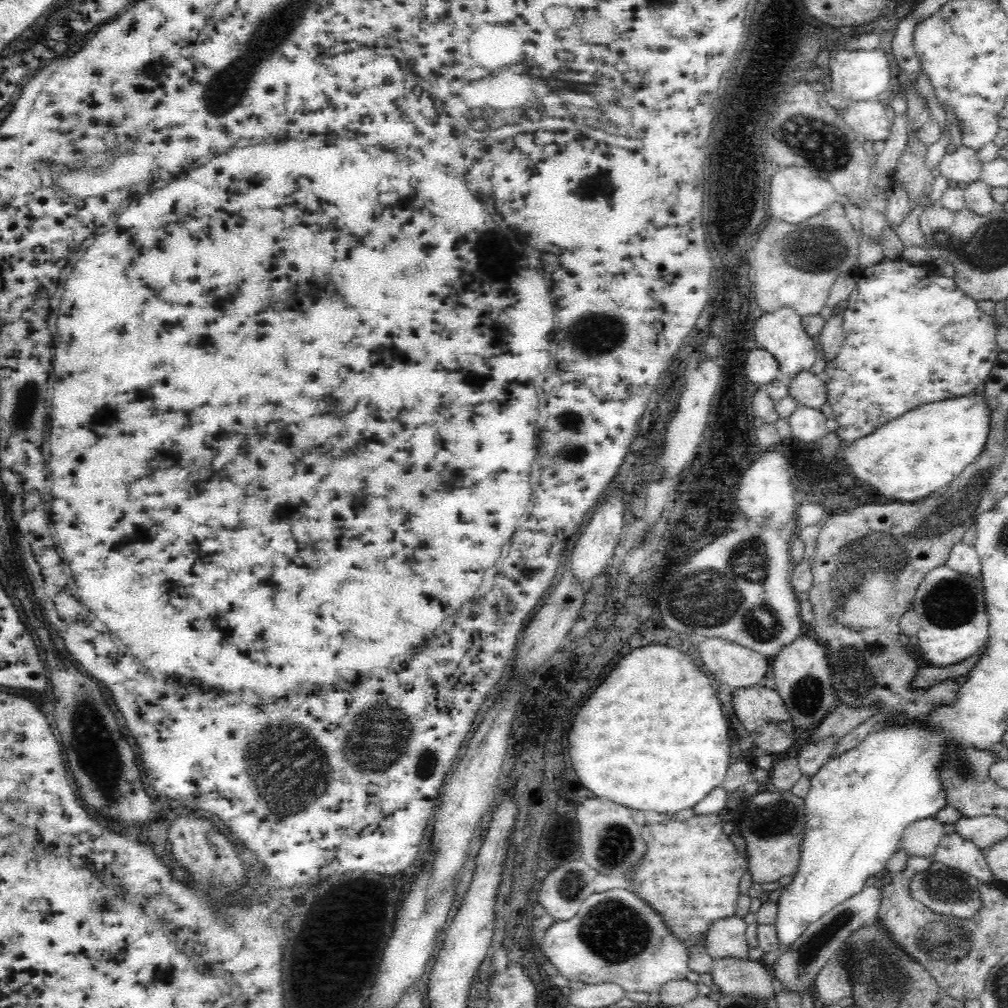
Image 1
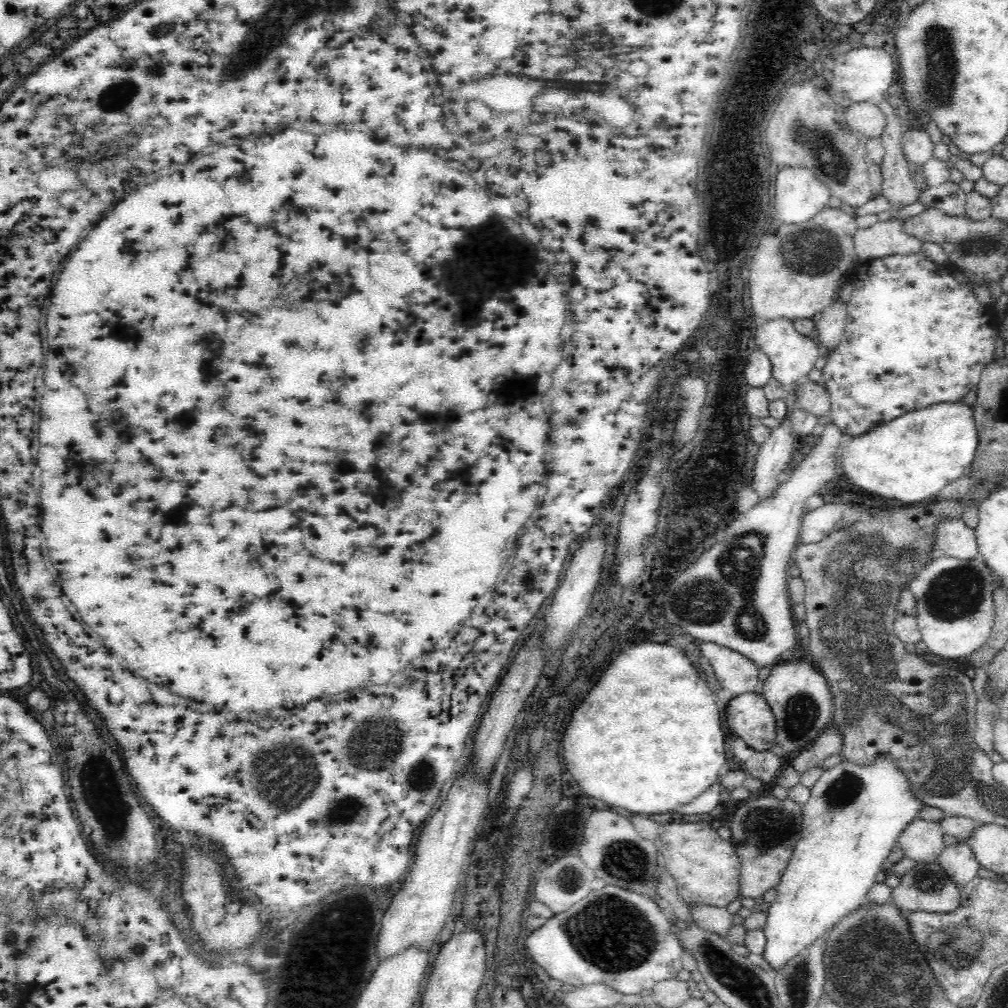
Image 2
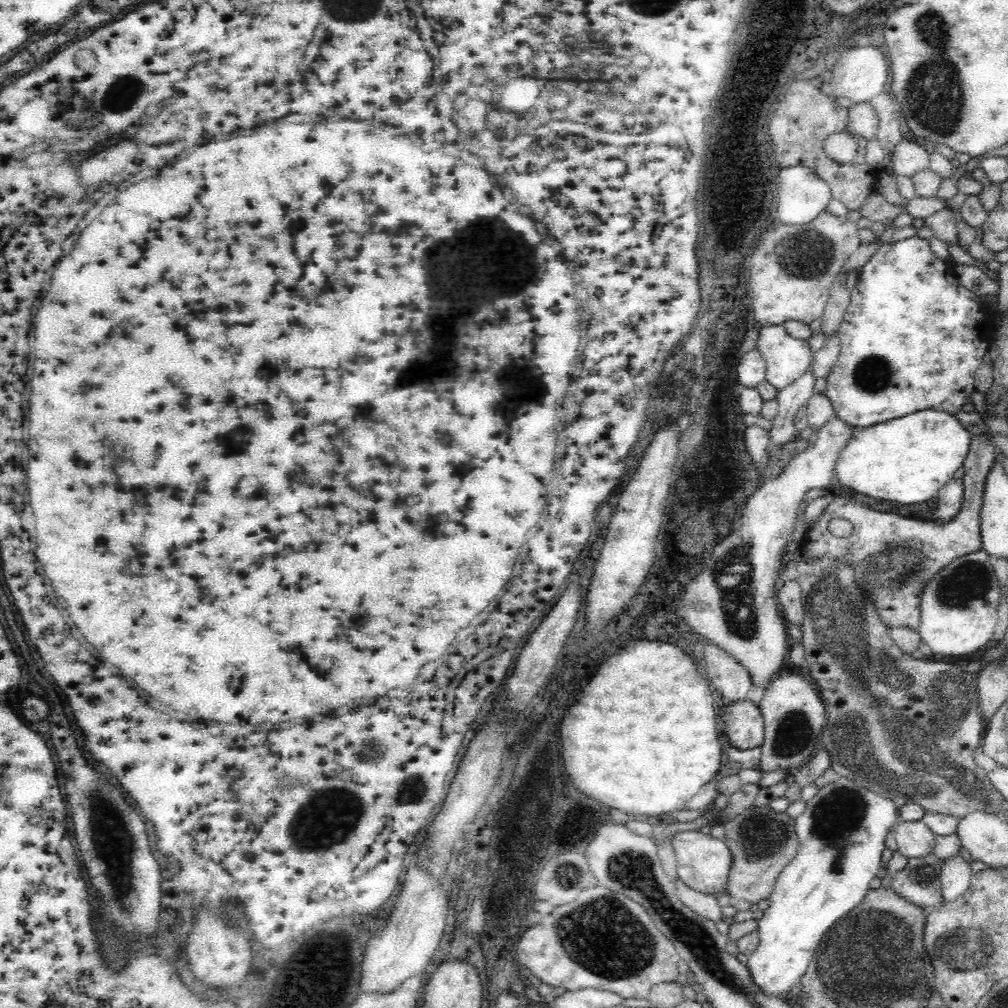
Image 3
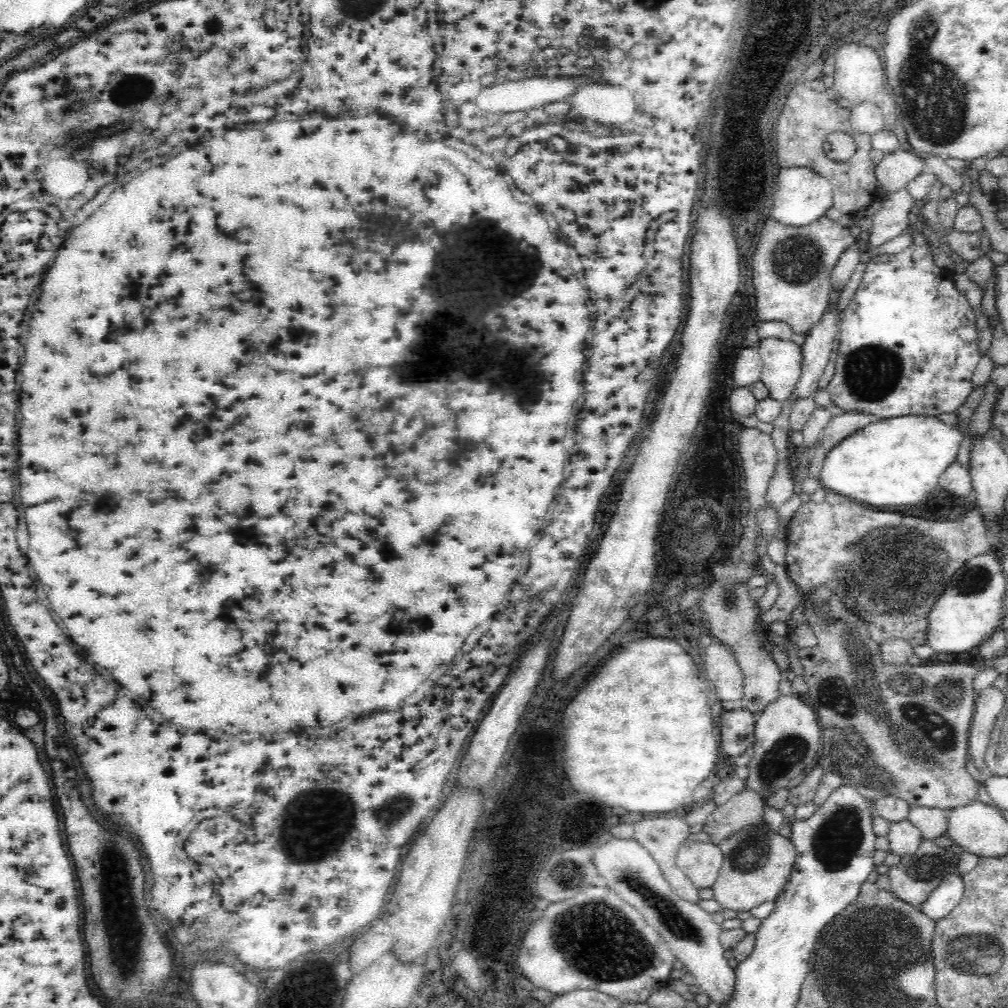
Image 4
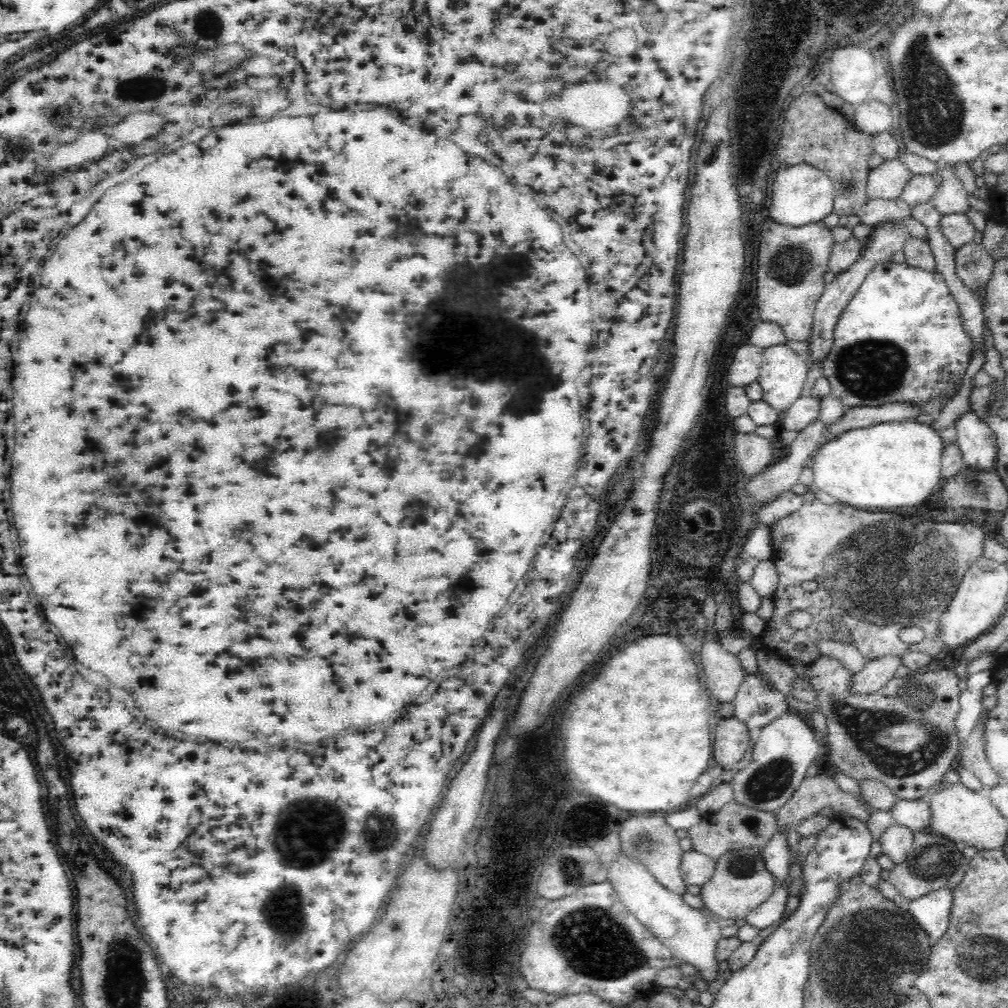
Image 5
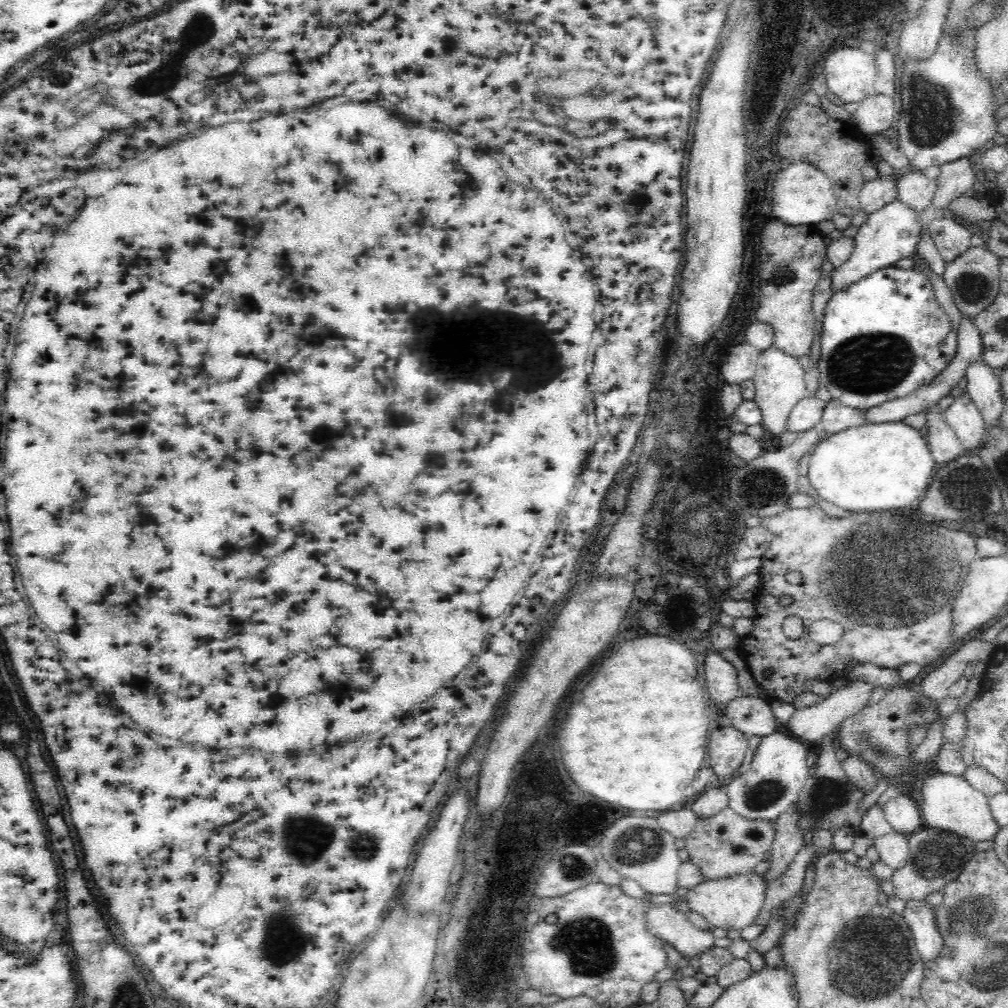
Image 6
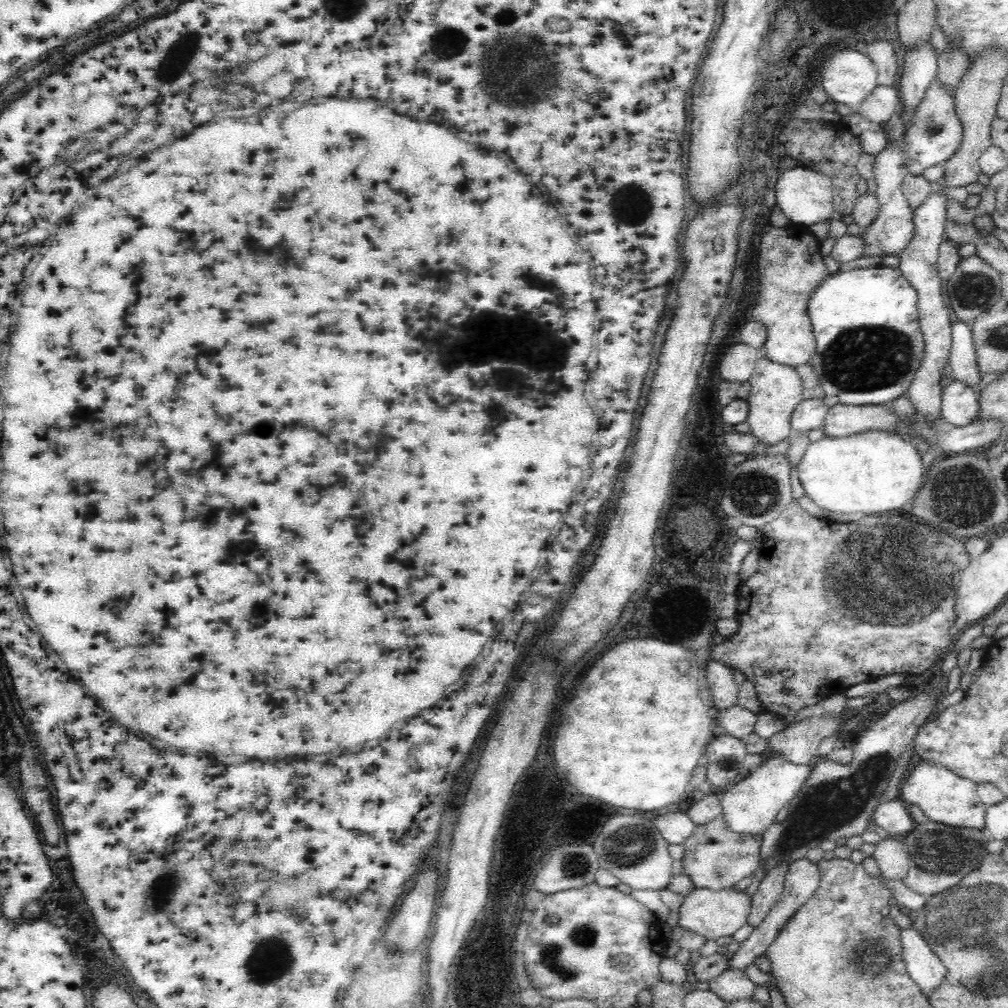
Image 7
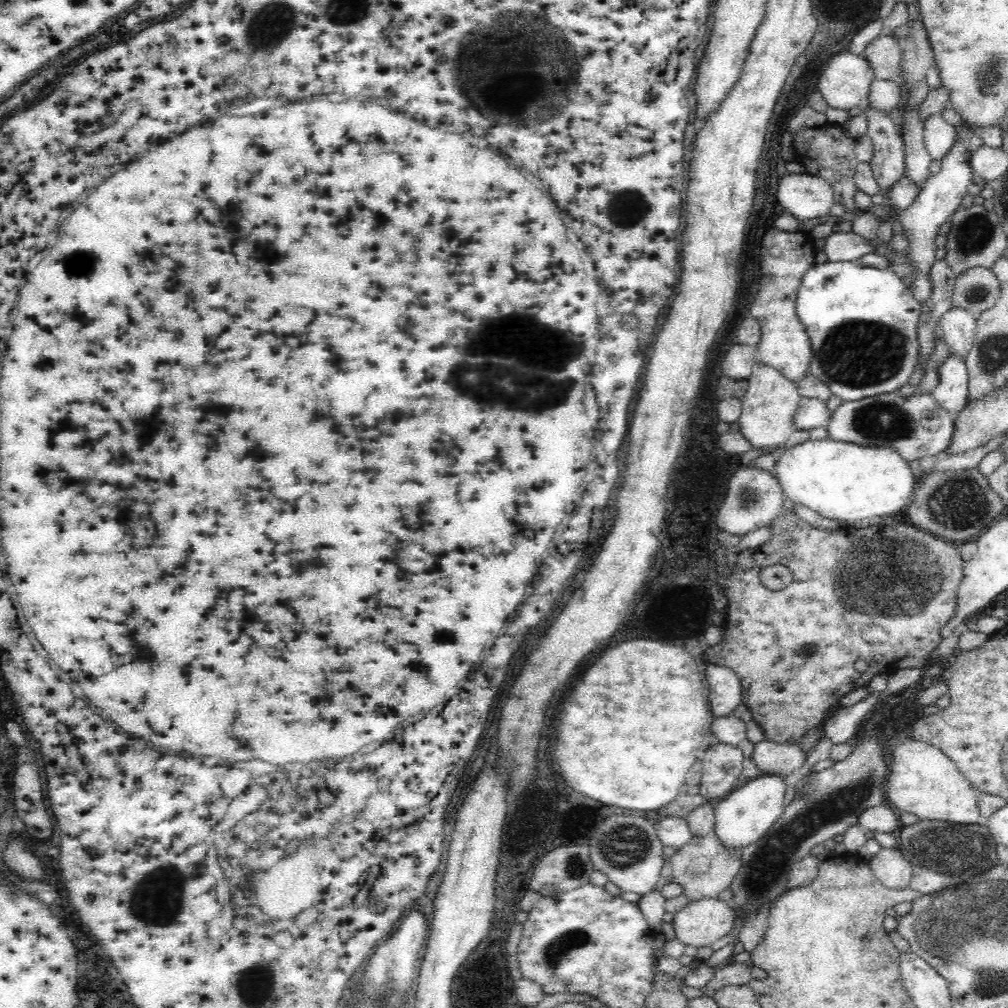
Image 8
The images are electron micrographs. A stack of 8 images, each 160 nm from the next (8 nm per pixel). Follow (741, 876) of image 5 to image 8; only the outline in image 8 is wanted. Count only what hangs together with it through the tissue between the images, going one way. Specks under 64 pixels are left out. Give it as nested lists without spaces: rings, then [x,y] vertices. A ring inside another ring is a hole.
[[[704,898],[689,903],[678,910],[671,922],[675,938],[686,946],[702,948],[711,946],[726,936],[734,926],[734,911],[717,898]]]

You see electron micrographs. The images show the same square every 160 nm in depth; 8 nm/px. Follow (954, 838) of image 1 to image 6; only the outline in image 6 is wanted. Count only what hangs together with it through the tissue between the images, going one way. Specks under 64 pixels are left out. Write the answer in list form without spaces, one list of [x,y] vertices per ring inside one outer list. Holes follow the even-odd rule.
[[[911,900],[906,902],[902,913],[911,930],[912,940],[916,943],[920,960],[926,963],[938,958],[943,949],[942,937],[934,921],[934,908],[926,901]]]

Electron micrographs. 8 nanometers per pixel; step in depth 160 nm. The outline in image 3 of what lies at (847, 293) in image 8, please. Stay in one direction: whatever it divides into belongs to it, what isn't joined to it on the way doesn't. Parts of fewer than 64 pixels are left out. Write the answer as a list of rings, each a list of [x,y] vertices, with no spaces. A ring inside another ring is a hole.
[[[915,235],[910,238],[901,239],[893,243],[881,243],[870,259],[862,266],[862,274],[858,284],[851,289],[850,302],[846,308],[844,318],[840,322],[840,354],[834,368],[825,378],[827,385],[824,394],[831,400],[837,417],[856,428],[866,428],[875,424],[900,418],[913,412],[926,409],[938,409],[950,414],[956,414],[969,400],[970,392],[975,390],[974,374],[982,362],[982,356],[986,354],[990,336],[985,337],[984,323],[987,320],[987,312],[984,310],[980,297],[966,287],[961,286],[956,274],[950,267],[946,266],[944,260],[934,254],[930,249],[927,239]]]

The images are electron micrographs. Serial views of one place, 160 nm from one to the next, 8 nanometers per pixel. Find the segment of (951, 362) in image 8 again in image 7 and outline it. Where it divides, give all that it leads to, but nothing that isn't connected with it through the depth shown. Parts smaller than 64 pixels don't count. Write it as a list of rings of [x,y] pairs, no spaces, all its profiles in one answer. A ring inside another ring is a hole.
[[[952,378],[950,384],[942,388],[940,414],[946,422],[954,426],[966,426],[974,421],[978,412],[978,395],[965,382]]]

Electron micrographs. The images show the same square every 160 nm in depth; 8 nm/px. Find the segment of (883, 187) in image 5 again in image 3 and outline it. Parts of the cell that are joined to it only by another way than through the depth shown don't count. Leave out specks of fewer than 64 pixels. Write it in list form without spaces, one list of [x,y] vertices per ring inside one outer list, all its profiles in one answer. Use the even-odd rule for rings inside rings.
[[[903,139],[893,151],[892,173],[896,176],[914,176],[920,170],[928,168],[929,158],[924,147]]]

